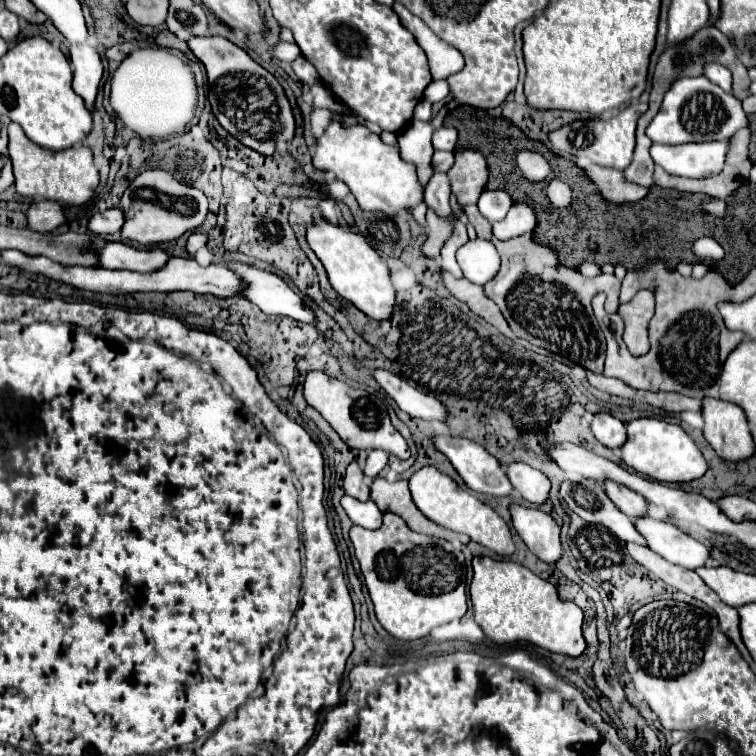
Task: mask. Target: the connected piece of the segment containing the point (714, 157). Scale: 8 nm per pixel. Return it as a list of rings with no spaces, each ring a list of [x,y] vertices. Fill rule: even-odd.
[[[703,142],[703,144],[653,144],[651,158],[671,176],[683,178],[709,178],[719,174],[727,154],[725,142]]]

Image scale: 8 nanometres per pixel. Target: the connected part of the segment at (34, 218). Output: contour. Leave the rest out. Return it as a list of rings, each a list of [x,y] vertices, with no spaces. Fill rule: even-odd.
[[[41,200],[39,204],[31,204],[31,208],[27,212],[27,220],[29,220],[31,230],[43,232],[43,234],[53,232],[67,222],[63,206],[59,202],[49,202],[49,200]]]

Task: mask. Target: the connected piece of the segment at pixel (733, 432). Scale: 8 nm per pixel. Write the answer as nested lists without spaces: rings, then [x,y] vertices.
[[[703,400],[703,436],[725,462],[743,462],[755,454],[745,412],[723,400]]]

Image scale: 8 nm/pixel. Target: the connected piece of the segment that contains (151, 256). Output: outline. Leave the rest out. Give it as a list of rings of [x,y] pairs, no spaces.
[[[107,242],[97,250],[97,266],[99,268],[119,268],[119,270],[135,270],[135,272],[147,272],[159,268],[163,260],[169,260],[169,254],[153,248],[153,250],[141,250],[133,248],[121,242]]]

